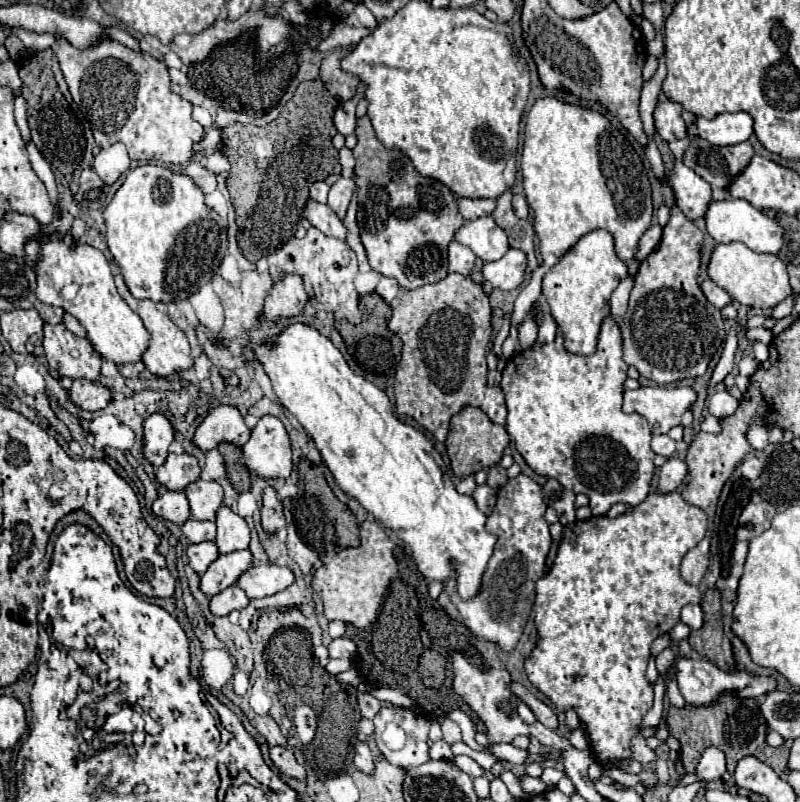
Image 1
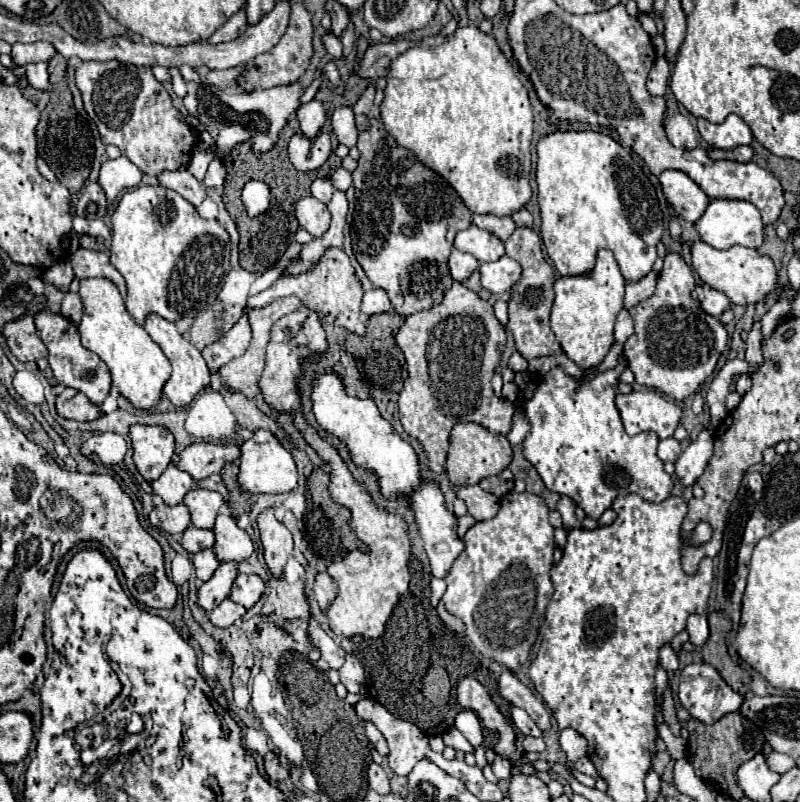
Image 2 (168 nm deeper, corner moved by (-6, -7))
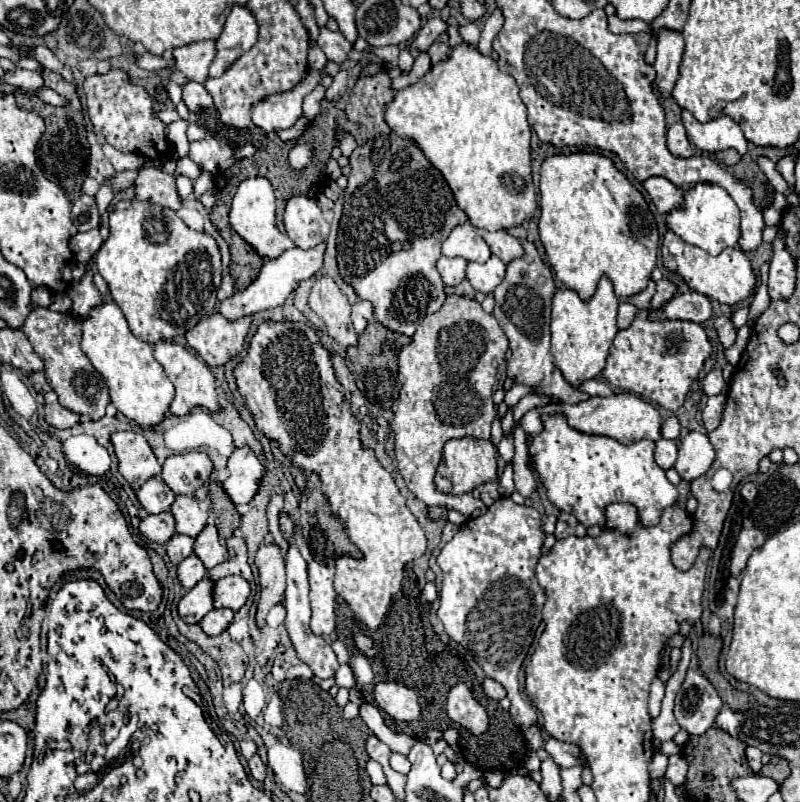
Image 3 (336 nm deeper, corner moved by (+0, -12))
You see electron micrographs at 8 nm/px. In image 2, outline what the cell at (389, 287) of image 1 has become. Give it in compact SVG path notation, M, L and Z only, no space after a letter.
M372 288L364 294L362 312L368 316L380 314L380 312L392 312L392 302L388 302L388 294L384 294L384 290Z

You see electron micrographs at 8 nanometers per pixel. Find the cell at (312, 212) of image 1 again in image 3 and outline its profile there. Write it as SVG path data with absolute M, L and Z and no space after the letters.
M298 195L286 203L286 233L296 247L310 249L328 239L330 223L314 199Z

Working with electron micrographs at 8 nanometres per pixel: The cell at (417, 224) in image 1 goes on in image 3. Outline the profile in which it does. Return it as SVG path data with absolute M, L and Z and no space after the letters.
M380 71L372 77L360 77L346 105L348 119L362 121L368 129L368 141L362 147L356 147L350 155L352 173L344 191L344 211L336 239L336 261L340 277L356 291L360 299L366 299L374 305L376 321L390 331L412 337L416 325L426 315L436 313L446 299L444 283L440 279L440 273L436 271L436 261L440 259L442 243L456 225L466 221L466 213L456 205L442 173L424 157L422 149L412 139L402 139L388 127L384 109L390 101L394 101L394 95L398 93L390 85L392 77L386 71Z

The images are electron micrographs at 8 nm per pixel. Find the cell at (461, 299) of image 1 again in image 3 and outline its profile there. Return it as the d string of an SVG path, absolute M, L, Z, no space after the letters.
M460 295L446 297L446 303L442 305L440 311L424 317L424 321L418 325L412 337L412 343L400 351L398 381L402 383L402 387L400 387L394 419L390 421L392 431L396 435L394 453L398 461L398 471L404 477L408 489L426 505L444 505L464 513L468 519L474 519L486 513L486 505L480 499L474 499L471 493L460 495L438 493L434 487L434 473L438 469L446 441L462 439L462 437L490 439L490 425L496 417L494 403L490 397L494 391L498 365L504 361L506 351L508 351L508 339L504 331L500 329L498 321L494 319L494 315L486 313L478 301L466 299Z

